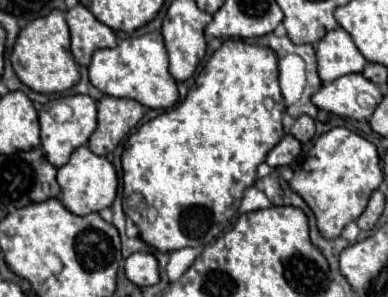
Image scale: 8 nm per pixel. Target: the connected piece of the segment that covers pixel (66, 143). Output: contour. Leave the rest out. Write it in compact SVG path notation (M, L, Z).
M75 94L67 96L65 102L73 108L73 118L65 124L55 122L45 108L39 110L41 148L45 150L49 164L57 168L69 160L75 148L87 144L89 136L97 128L97 106L91 96Z

